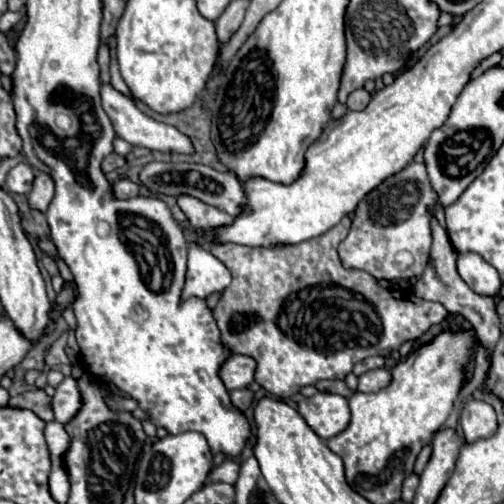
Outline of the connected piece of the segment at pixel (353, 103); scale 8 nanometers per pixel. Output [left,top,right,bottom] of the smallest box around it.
[346,89,370,109]

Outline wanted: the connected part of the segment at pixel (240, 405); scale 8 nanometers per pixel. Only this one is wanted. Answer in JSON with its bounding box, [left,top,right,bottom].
[230,389,254,413]

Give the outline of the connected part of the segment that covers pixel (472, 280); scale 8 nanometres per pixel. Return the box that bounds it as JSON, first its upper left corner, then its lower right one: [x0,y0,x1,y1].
[458,253,500,295]

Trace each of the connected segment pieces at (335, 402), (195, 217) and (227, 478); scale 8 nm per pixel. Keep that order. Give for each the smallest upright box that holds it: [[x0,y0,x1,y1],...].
[[298,393,348,441],[176,195,232,231],[210,459,240,485]]

